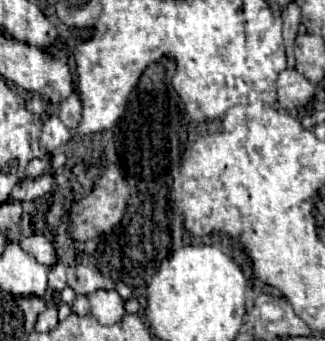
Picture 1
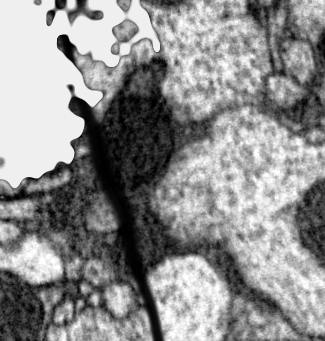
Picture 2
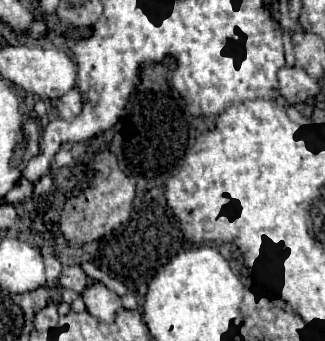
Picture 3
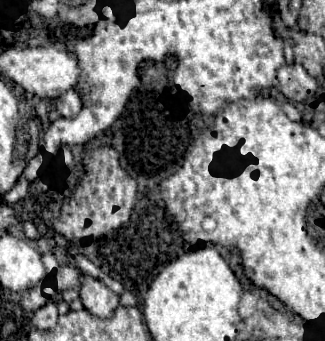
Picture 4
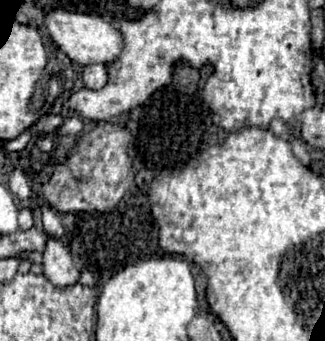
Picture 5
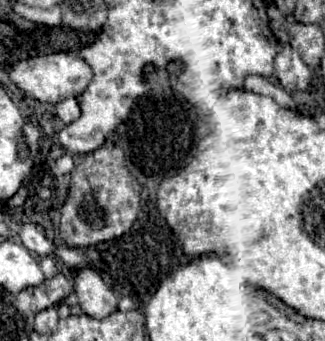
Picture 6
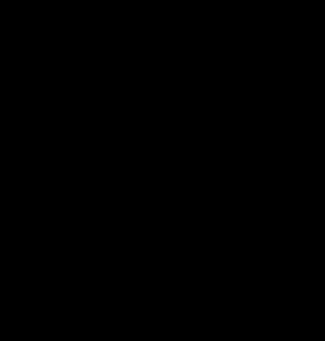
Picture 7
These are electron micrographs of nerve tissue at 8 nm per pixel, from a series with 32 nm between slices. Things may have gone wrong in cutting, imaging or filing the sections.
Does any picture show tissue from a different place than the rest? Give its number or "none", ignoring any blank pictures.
none

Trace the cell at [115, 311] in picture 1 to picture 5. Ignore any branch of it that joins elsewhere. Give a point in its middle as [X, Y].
[59, 265]

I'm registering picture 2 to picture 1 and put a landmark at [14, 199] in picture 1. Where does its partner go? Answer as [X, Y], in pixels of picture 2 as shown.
[31, 192]

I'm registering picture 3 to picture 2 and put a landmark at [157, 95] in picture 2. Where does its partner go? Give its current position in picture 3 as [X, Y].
[171, 89]

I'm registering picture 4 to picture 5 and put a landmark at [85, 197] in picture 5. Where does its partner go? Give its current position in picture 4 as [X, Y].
[98, 221]

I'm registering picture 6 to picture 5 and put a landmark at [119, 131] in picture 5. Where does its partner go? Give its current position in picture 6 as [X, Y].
[110, 154]

